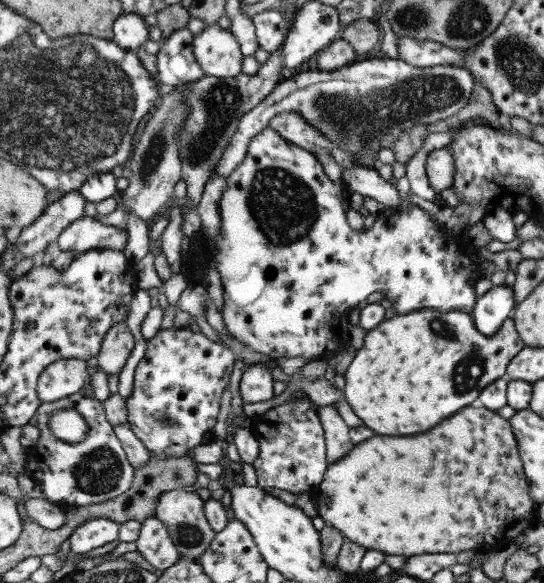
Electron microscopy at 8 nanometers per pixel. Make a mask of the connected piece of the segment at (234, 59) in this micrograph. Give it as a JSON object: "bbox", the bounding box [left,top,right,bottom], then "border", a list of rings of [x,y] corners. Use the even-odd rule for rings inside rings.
{"bbox":[194,25,246,78],"border":[[[209,25],[201,34],[195,34],[194,45],[195,57],[206,75],[227,78],[242,73],[246,55],[238,38],[229,29]]]}

